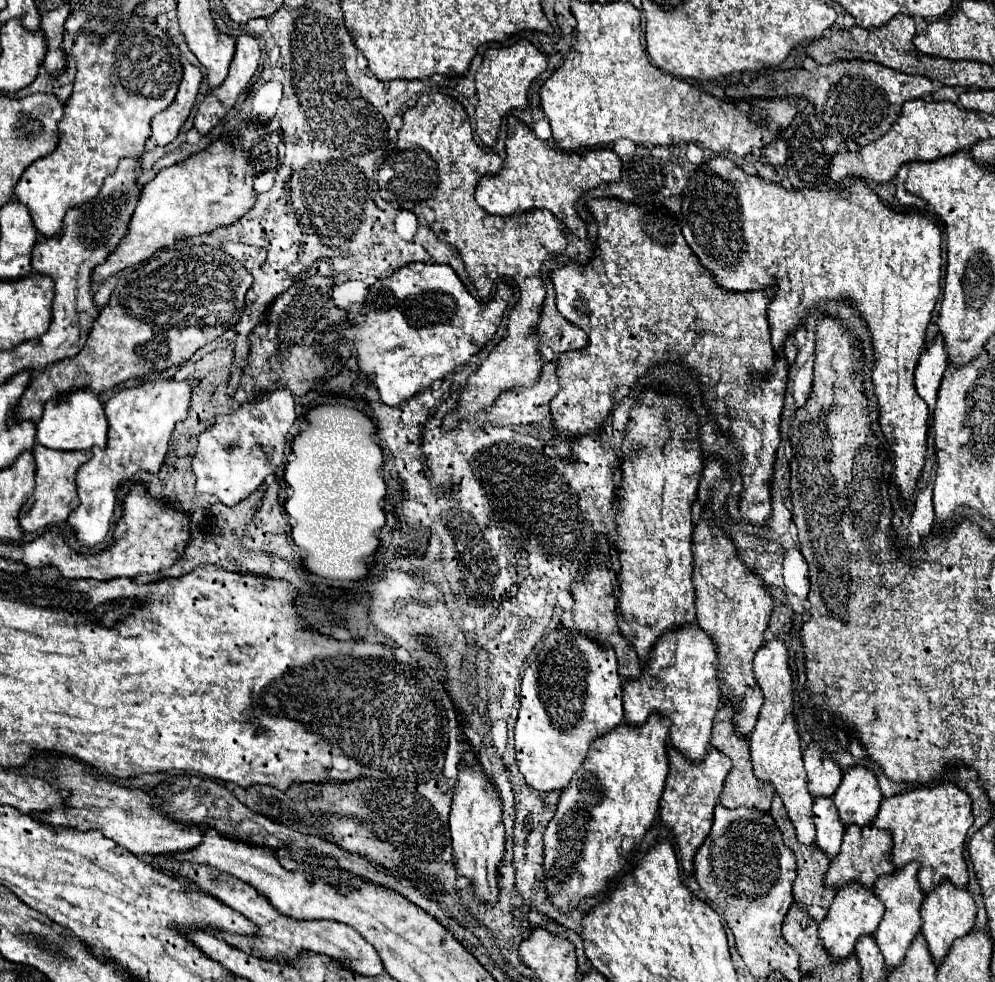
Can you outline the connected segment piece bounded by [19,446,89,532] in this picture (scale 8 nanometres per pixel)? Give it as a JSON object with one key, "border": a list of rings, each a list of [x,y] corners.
{"border":[[[43,446],[33,448],[33,458],[35,458],[35,492],[31,498],[31,504],[27,510],[19,514],[19,526],[23,532],[35,532],[47,526],[57,526],[67,520],[67,516],[79,506],[77,498],[77,488],[75,488],[75,472],[81,464],[89,460],[87,452],[61,452],[61,450],[51,450]]]}

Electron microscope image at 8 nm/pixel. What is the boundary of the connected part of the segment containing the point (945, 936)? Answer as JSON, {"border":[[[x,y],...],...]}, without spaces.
{"border":[[[941,882],[931,894],[925,896],[923,906],[921,906],[921,920],[923,920],[921,934],[937,964],[941,964],[941,960],[945,960],[945,956],[949,954],[949,950],[957,938],[963,938],[963,936],[967,936],[967,932],[973,930],[975,914],[977,914],[977,908],[975,908],[971,894],[967,890],[955,888],[949,882],[947,884]]]}

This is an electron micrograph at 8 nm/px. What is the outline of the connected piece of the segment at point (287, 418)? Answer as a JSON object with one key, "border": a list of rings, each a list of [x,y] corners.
{"border":[[[285,388],[265,392],[261,400],[243,404],[235,414],[217,416],[215,426],[199,434],[197,454],[193,456],[197,492],[213,494],[225,506],[235,506],[245,500],[263,484],[265,476],[273,474],[283,464],[285,446],[295,420],[295,400]]]}

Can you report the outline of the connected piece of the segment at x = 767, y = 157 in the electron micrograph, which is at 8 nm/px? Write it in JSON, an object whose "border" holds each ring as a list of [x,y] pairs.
{"border":[[[779,138],[777,142],[762,150],[762,156],[764,157],[761,160],[771,166],[783,166],[787,160],[787,144]]]}

